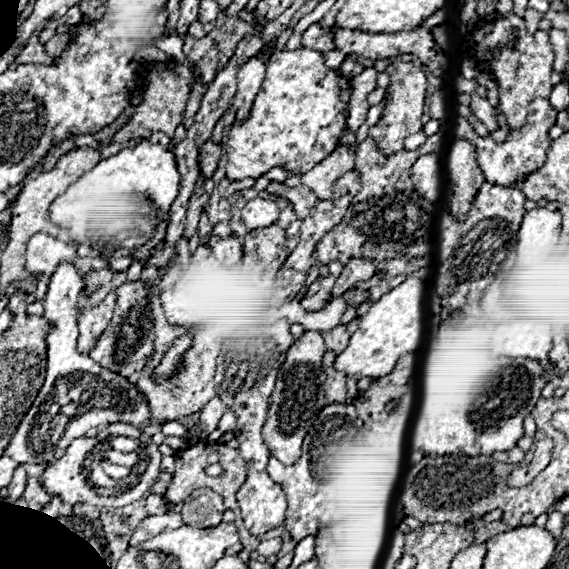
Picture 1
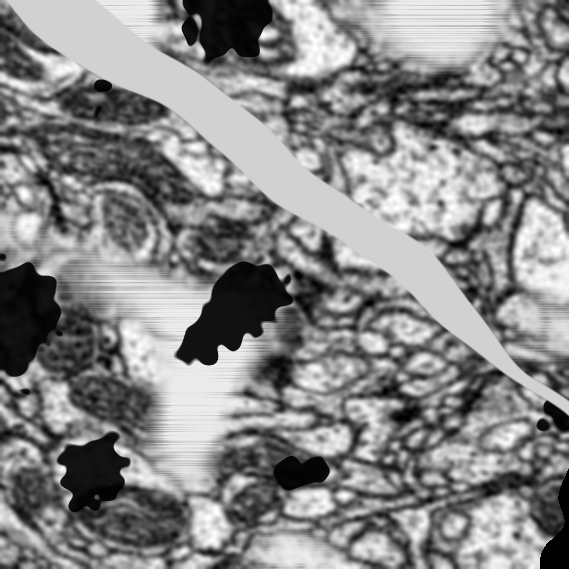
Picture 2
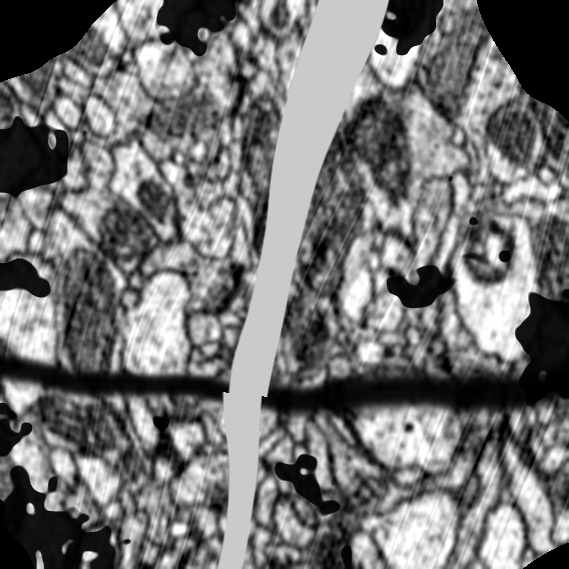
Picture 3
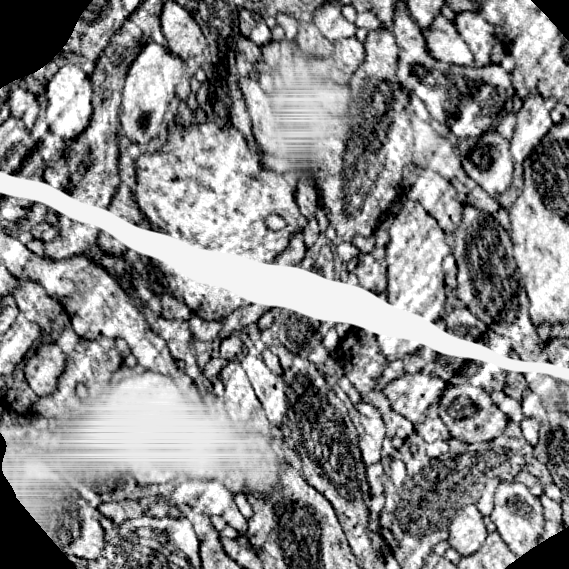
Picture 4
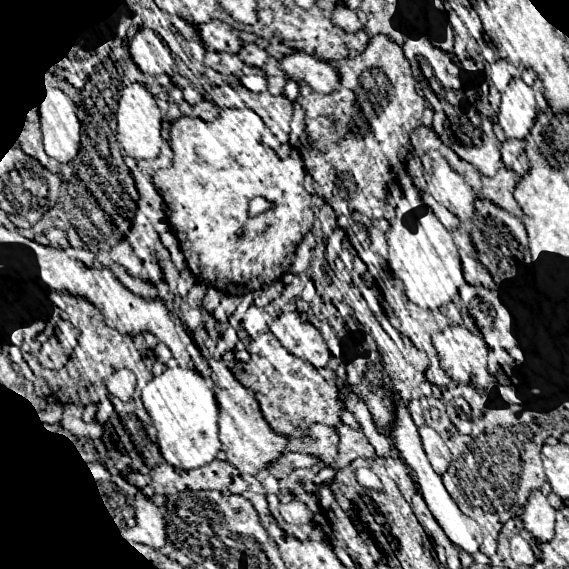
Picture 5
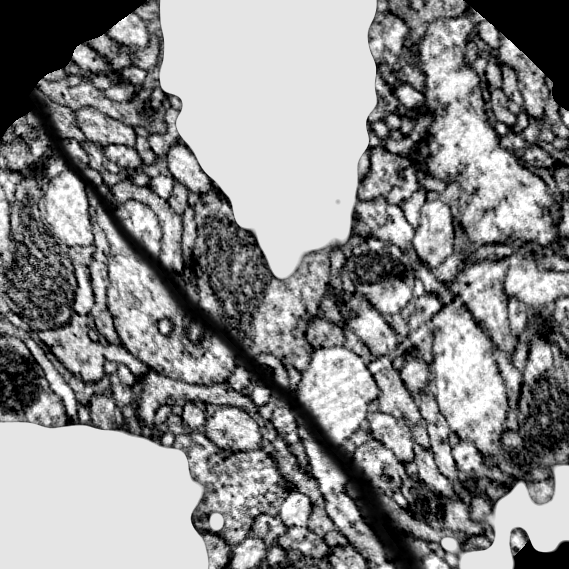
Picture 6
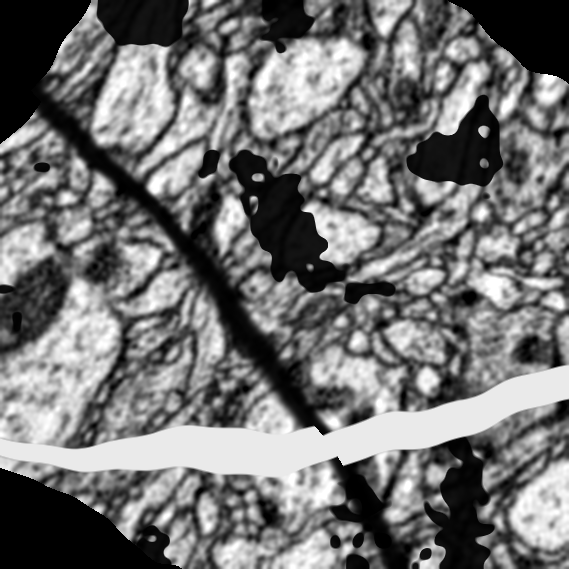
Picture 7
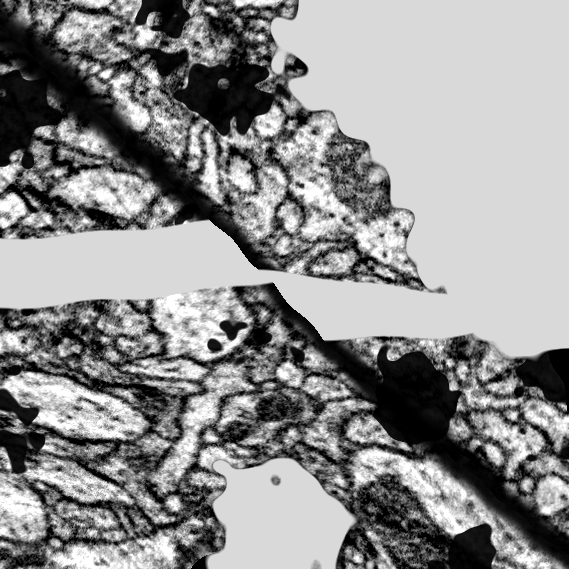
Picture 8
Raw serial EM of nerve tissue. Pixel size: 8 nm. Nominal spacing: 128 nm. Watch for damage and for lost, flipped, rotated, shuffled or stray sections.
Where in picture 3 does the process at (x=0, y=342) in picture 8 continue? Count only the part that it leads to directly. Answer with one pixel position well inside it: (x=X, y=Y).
(x=139, y=183)

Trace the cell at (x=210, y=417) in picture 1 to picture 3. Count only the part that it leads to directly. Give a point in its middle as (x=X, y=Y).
(x=235, y=154)

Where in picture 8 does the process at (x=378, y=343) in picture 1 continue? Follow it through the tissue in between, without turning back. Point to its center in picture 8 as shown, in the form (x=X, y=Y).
(x=198, y=315)

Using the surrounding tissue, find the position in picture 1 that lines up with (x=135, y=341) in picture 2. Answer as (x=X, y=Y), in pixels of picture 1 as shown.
(x=343, y=362)

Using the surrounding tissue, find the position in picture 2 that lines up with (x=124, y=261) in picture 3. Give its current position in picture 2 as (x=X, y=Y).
(x=90, y=357)

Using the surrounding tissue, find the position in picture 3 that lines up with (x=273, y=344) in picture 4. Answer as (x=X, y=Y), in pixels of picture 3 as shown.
(x=333, y=330)

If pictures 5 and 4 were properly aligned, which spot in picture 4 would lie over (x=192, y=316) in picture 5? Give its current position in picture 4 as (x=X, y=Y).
(x=164, y=333)

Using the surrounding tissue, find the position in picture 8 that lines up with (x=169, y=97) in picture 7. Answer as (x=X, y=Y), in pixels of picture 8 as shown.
(x=191, y=508)

